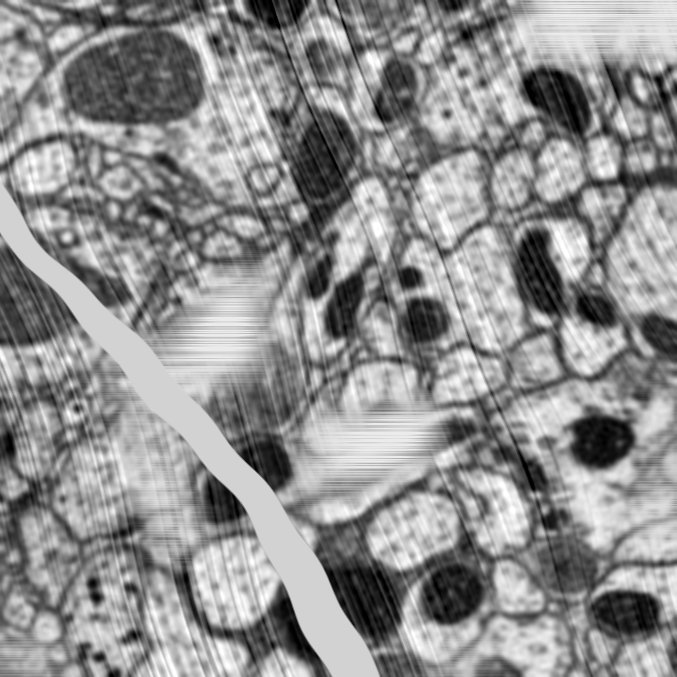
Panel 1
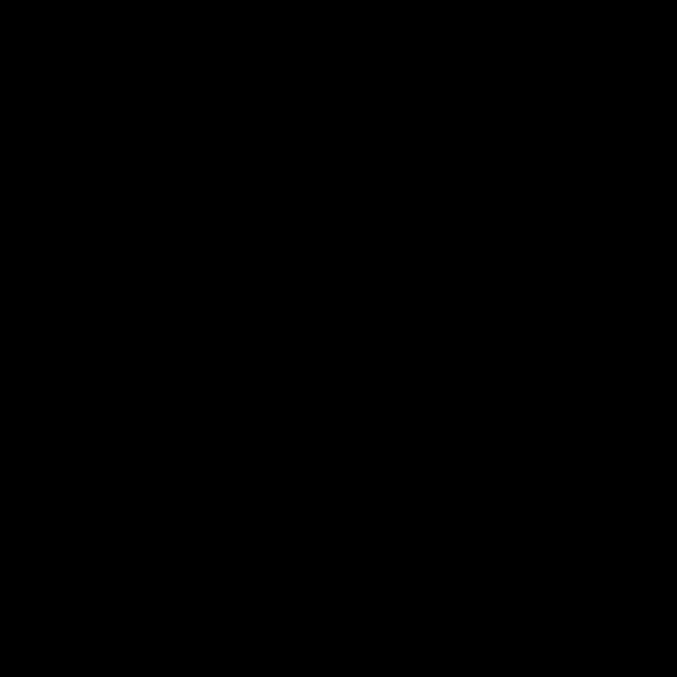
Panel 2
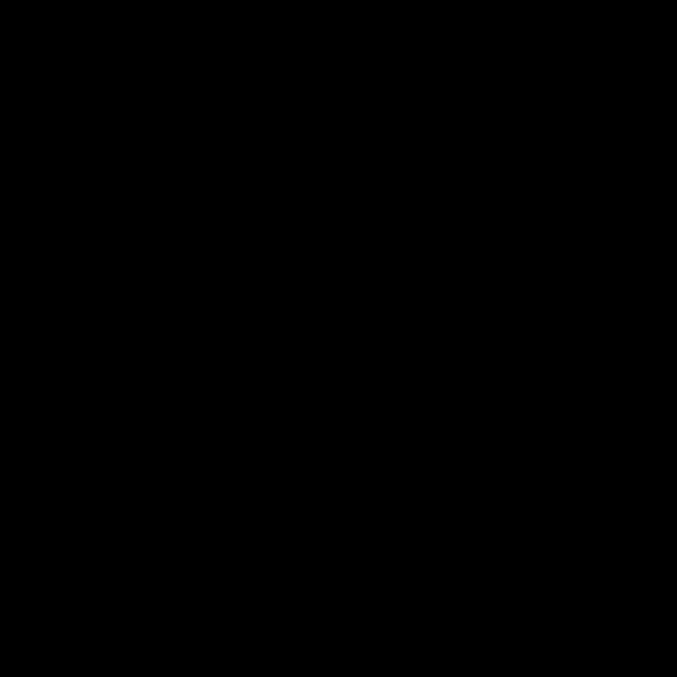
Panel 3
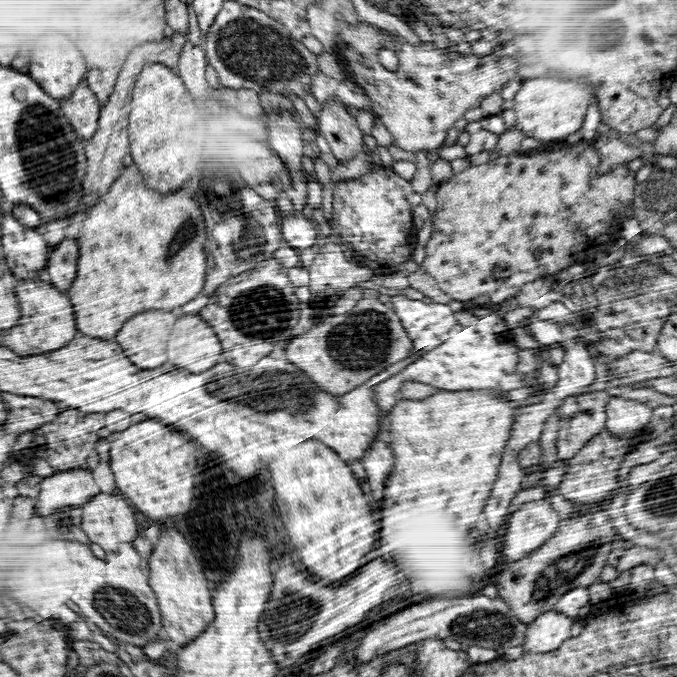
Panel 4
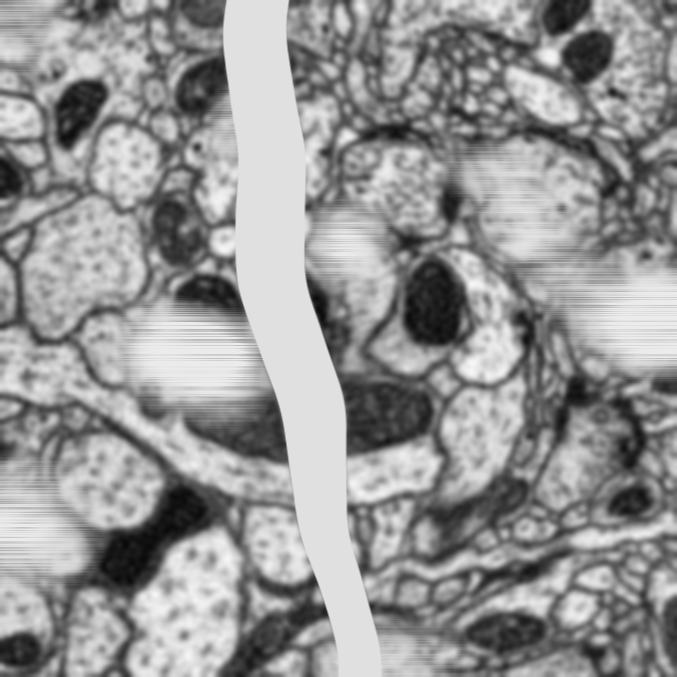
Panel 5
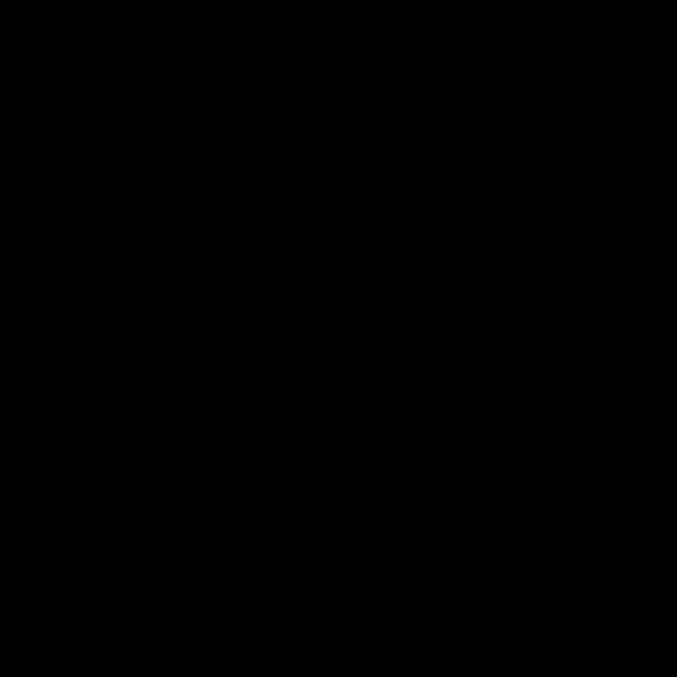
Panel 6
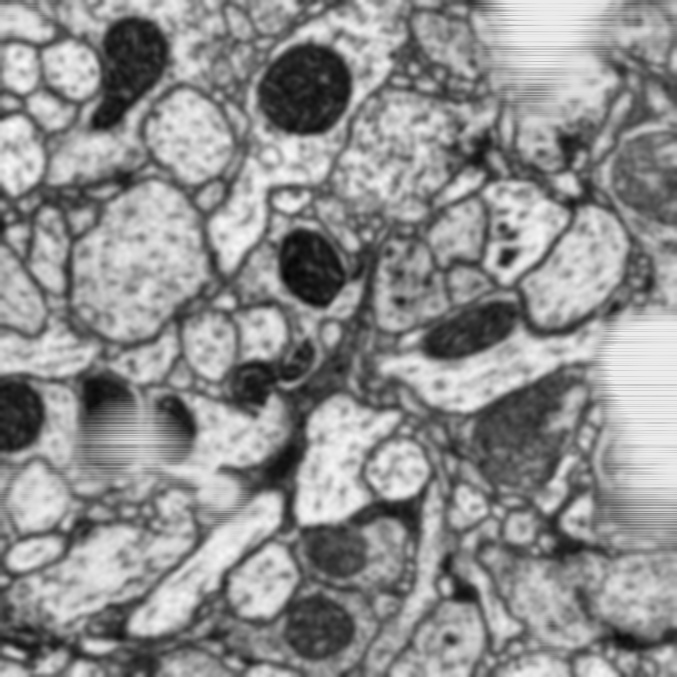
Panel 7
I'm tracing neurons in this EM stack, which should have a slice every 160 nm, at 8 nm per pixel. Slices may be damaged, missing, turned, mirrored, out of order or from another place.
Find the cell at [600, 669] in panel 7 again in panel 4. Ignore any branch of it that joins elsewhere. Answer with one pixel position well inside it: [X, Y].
[434, 668]

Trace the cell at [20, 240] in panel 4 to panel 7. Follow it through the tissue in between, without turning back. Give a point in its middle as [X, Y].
[19, 160]

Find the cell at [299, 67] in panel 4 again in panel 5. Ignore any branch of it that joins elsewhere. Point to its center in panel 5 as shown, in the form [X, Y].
[194, 84]

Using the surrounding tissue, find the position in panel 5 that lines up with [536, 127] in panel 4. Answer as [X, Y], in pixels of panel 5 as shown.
[540, 118]

